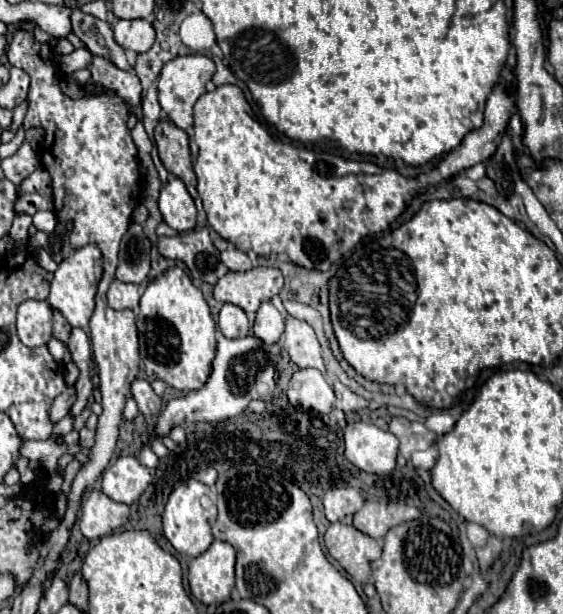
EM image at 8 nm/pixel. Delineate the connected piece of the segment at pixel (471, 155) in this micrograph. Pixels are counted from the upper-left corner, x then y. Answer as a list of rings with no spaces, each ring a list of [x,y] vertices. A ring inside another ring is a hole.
[[[502,83],[496,85],[486,101],[484,125],[470,131],[460,147],[440,161],[436,169],[418,179],[406,179],[394,169],[380,167],[368,173],[358,161],[330,153],[318,157],[311,149],[282,142],[246,113],[246,106],[250,104],[236,85],[220,85],[204,93],[194,105],[190,151],[198,177],[198,195],[208,223],[240,251],[254,251],[258,255],[284,253],[292,263],[306,269],[328,271],[330,265],[364,235],[386,231],[406,209],[410,199],[422,193],[430,183],[454,177],[486,161],[500,145],[502,133],[510,123],[516,95]],[[332,217],[338,221],[336,227],[330,221]]]

